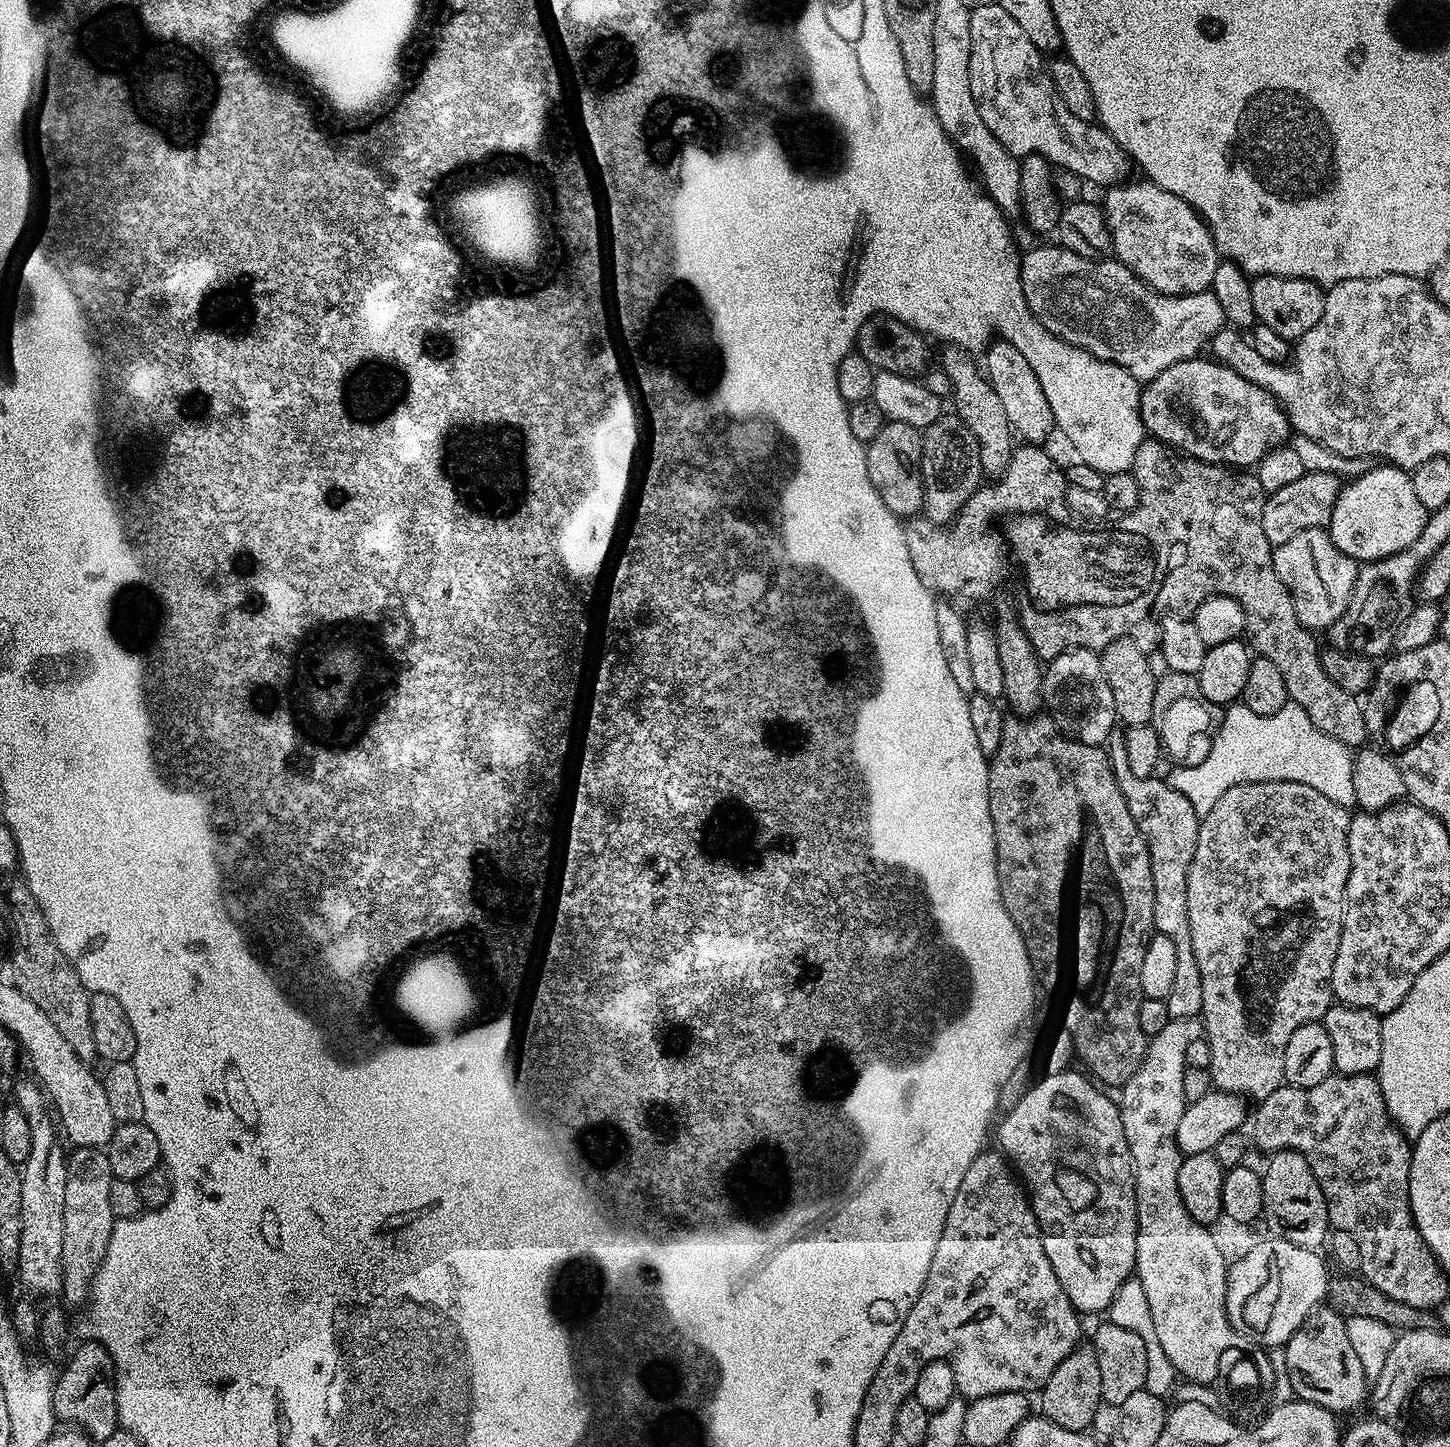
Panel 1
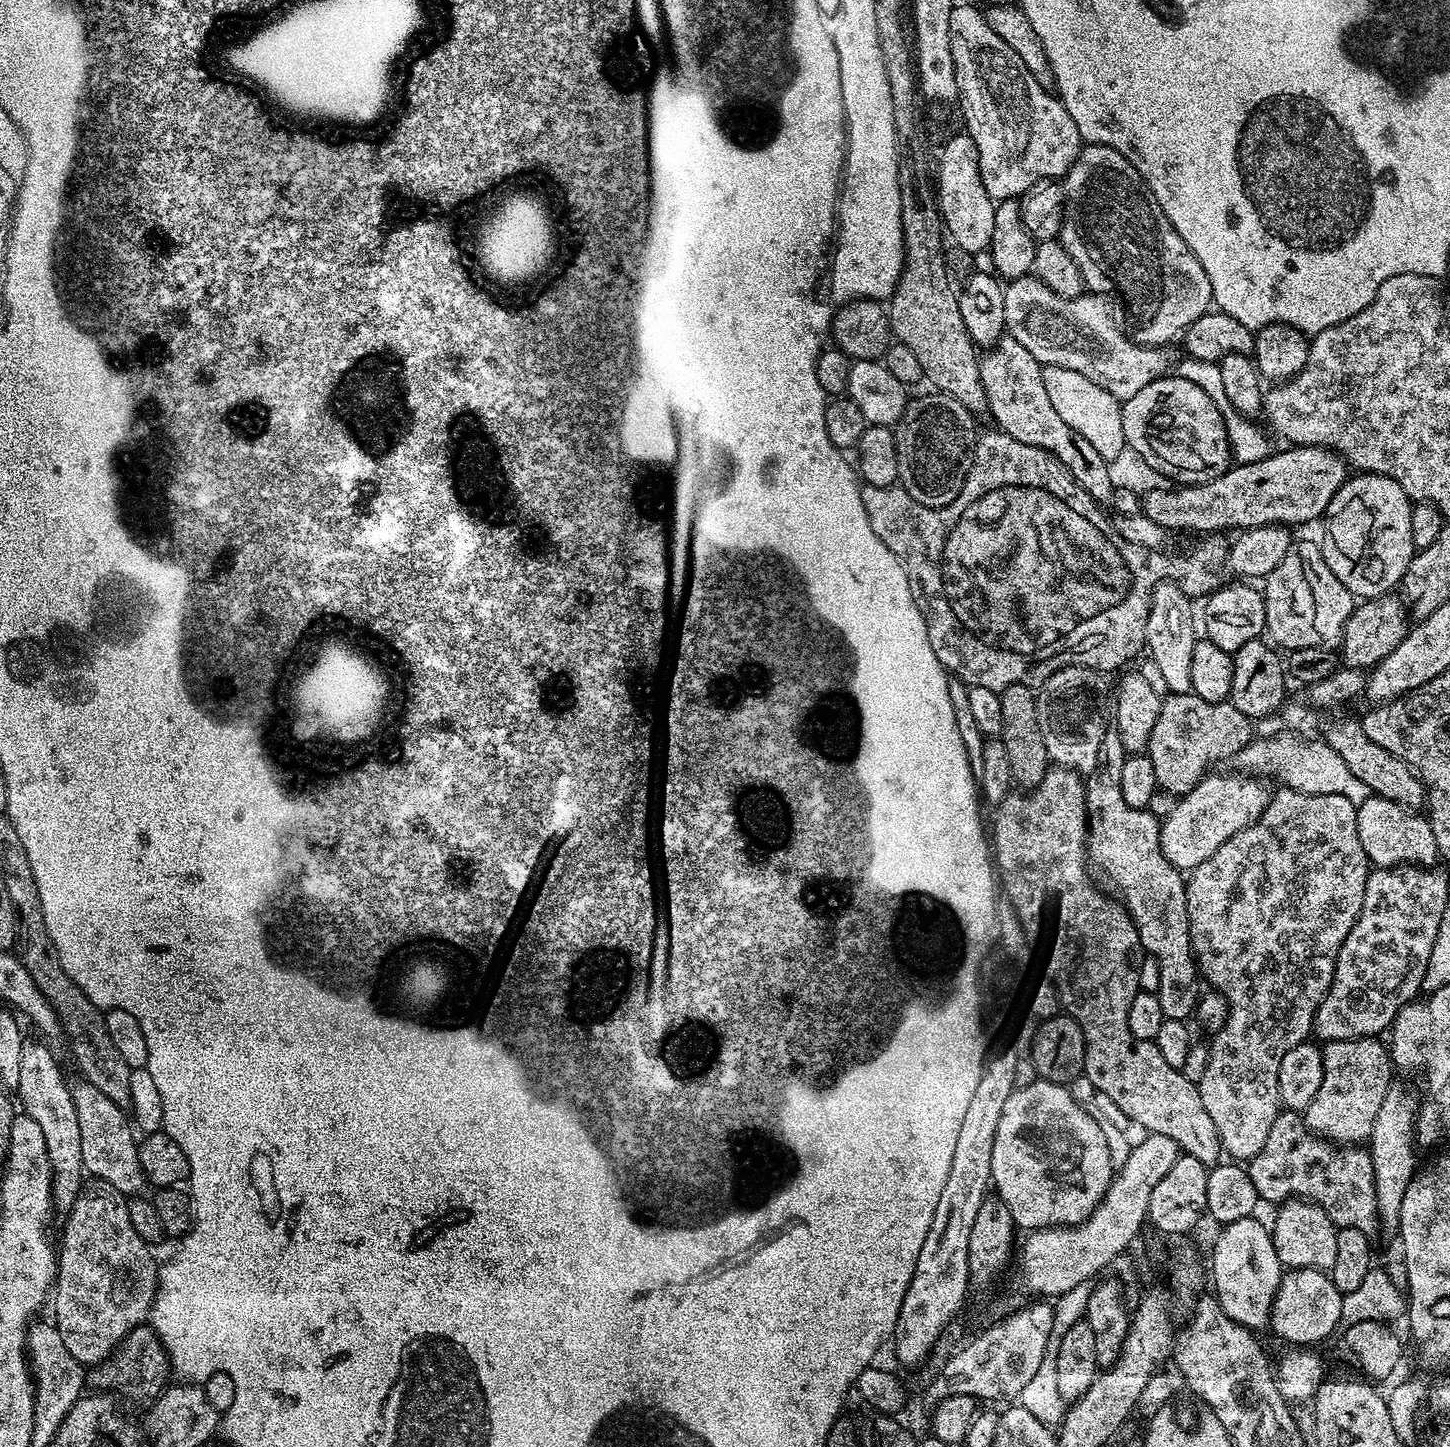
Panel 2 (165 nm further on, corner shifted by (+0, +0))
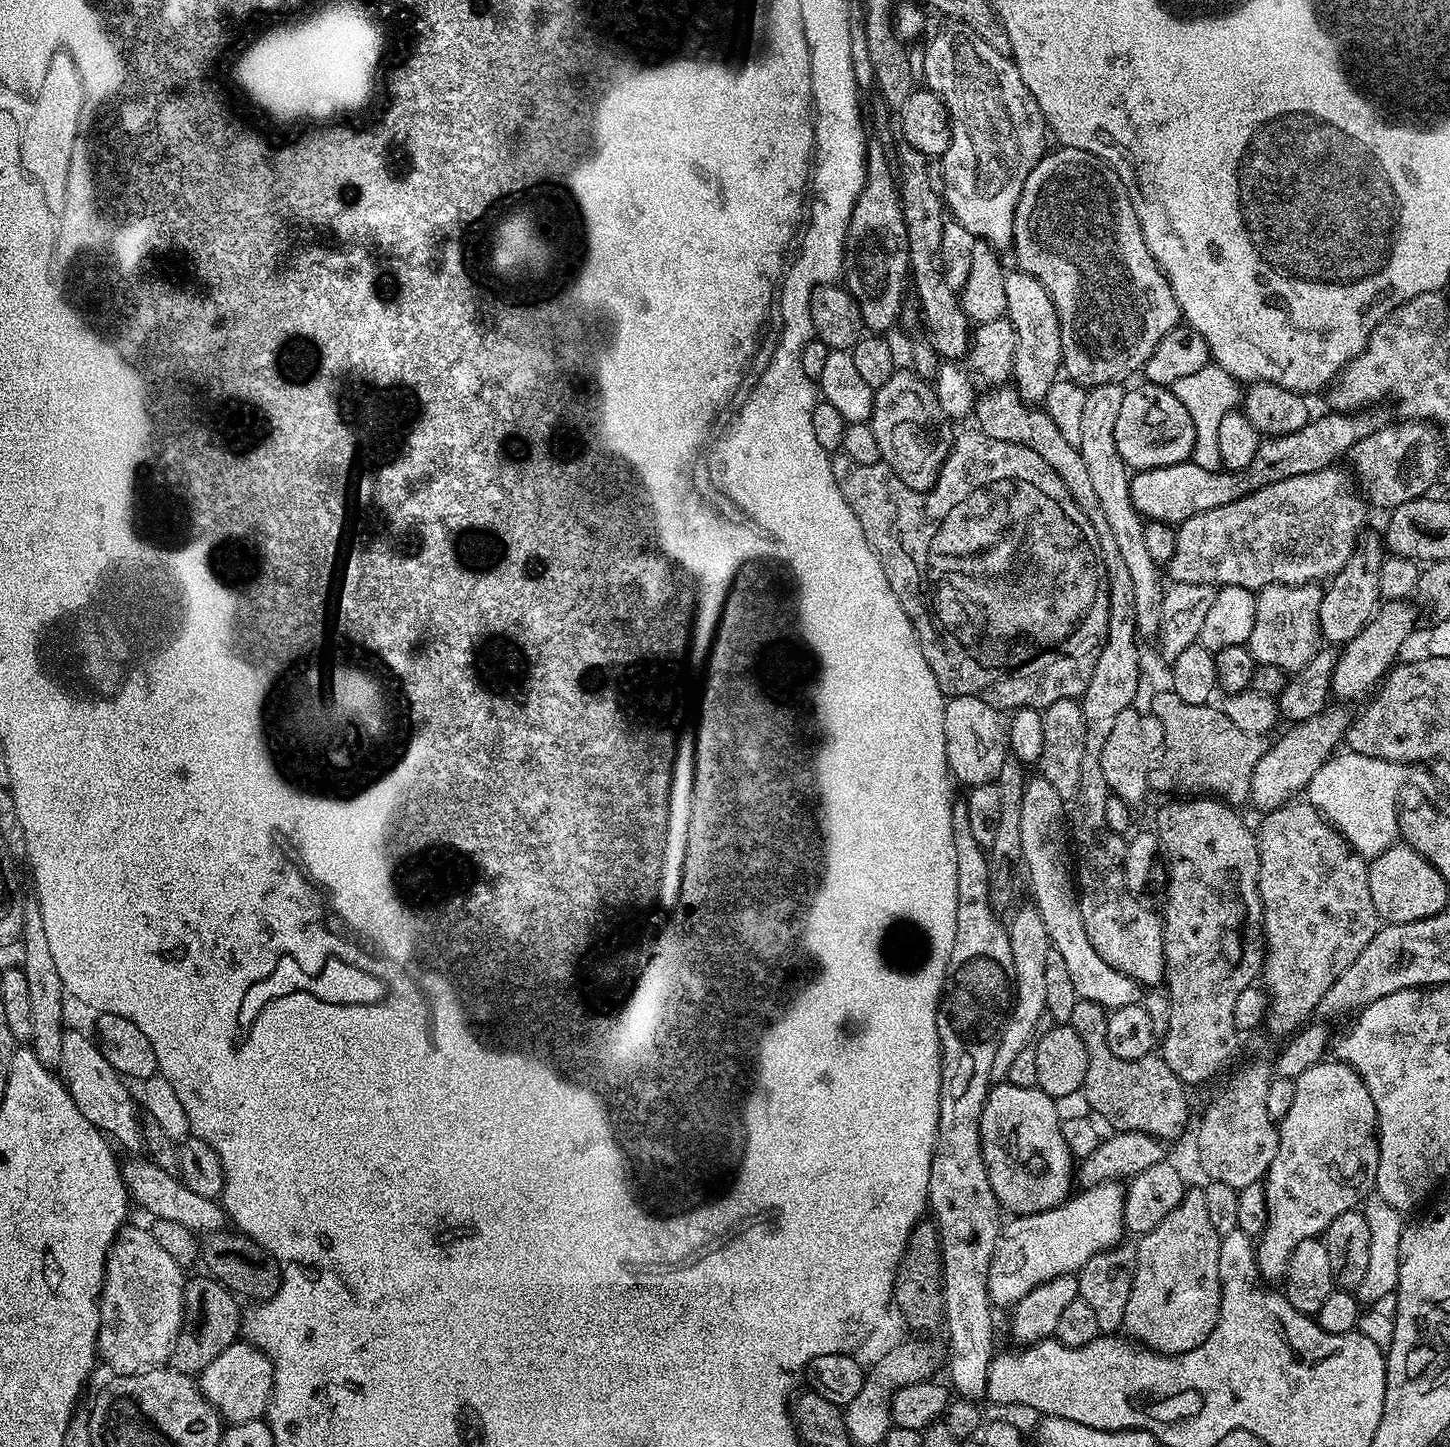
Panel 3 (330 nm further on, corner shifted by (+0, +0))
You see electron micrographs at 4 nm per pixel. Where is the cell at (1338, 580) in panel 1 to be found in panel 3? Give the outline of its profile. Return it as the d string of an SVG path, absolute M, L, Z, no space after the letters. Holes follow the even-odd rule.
M1319 583L1271 584L1256 592L1254 630L1246 645L1257 664L1278 666L1285 674L1302 670L1322 644L1320 603L1324 593Z

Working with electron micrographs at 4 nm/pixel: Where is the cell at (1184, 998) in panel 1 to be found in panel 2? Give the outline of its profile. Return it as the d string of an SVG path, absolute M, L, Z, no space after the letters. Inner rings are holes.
M1114 730L1104 733L1102 746L1098 746L1098 762L1094 770L1087 777L1086 791L1088 793L1088 823L1087 829L1096 828L1096 816L1093 812L1100 812L1104 808L1104 816L1100 816L1100 832L1086 832L1087 855L1100 859L1100 868L1112 879L1114 887L1120 891L1119 899L1135 922L1144 952L1156 960L1160 967L1160 984L1157 991L1159 1005L1165 1019L1187 1021L1194 1013L1196 1003L1200 997L1198 982L1200 972L1198 961L1192 951L1192 935L1188 925L1188 885L1186 876L1181 869L1174 867L1164 852L1160 849L1160 825L1155 811L1145 808L1132 808L1123 800L1121 781L1122 766L1126 753L1122 746L1122 738Z

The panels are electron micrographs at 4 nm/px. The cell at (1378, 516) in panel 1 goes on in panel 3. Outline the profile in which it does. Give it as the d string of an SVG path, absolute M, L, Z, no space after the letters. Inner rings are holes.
M1371 530L1365 531L1356 541L1352 556L1342 566L1337 576L1323 589L1324 597L1320 603L1320 635L1329 645L1343 646L1355 638L1364 625L1373 619L1382 597L1378 590L1378 576L1382 562L1386 558L1386 549L1381 537Z

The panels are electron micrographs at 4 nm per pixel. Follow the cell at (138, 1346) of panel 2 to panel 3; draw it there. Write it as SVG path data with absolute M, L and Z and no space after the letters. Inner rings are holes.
M210 1274L203 1275L189 1275L184 1281L184 1319L196 1328L189 1327L180 1331L167 1358L171 1367L191 1377L206 1370L206 1366L210 1366L210 1362L214 1362L214 1358L218 1358L218 1354L226 1350L226 1346L237 1343L242 1332L241 1301L236 1293L231 1292L225 1284L215 1280Z

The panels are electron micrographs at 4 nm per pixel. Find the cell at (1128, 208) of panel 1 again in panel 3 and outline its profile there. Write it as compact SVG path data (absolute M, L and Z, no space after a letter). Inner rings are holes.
M1063 146L1057 147L1057 149L1057 152L1049 151L1038 161L1034 166L1034 170L1030 170L1030 174L1022 186L1022 194L1014 210L1012 242L1010 245L1011 251L1016 251L1015 267L1019 271L1030 274L1036 280L1040 280L1054 302L1054 310L1058 316L1060 337L1062 338L1063 375L1085 390L1097 388L1103 384L1119 384L1127 381L1127 376L1132 376L1135 372L1137 375L1150 358L1150 354L1154 354L1154 346L1158 346L1158 342L1162 342L1162 338L1171 328L1177 327L1181 323L1180 306L1174 298L1168 277L1156 265L1155 258L1150 254L1150 250L1146 246L1140 223L1134 214L1134 206L1130 202L1128 192L1124 188L1124 183L1118 178L1118 174L1114 174L1114 170L1106 161L1100 160L1086 150ZM1080 240L1085 240L1088 243L1088 249L1085 252L1080 252Z

